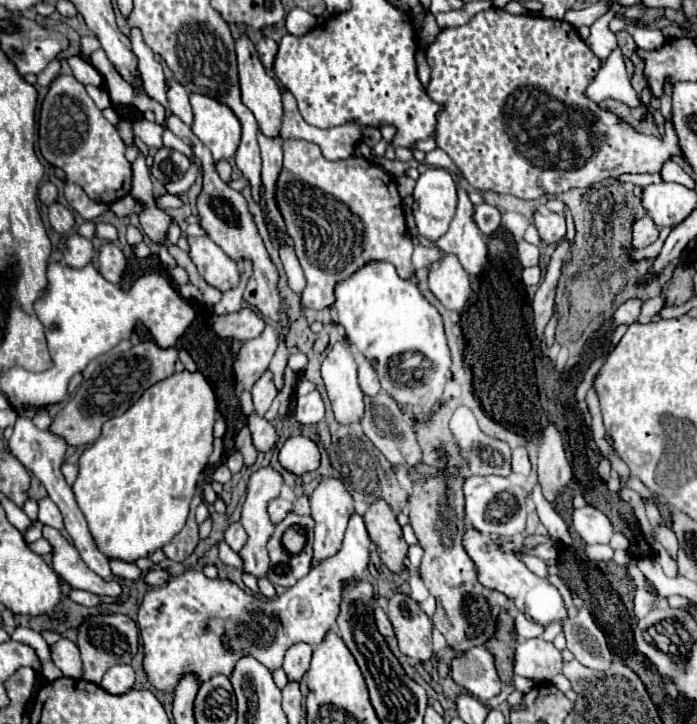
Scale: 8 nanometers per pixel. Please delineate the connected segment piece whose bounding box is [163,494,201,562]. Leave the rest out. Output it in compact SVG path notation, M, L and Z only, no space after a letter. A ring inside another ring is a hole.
M195 494L191 500L191 512L189 512L185 528L167 546L163 546L165 556L173 562L183 562L189 554L193 554L195 546L199 544L199 524L195 520L195 508L199 502L201 502L201 496Z

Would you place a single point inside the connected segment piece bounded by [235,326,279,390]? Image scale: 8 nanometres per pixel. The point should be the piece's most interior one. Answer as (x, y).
(254, 357)

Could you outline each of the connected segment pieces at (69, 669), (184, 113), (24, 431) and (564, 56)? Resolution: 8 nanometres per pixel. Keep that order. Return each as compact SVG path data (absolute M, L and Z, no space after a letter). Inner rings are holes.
M61 638L59 642L49 646L51 652L51 660L55 666L59 666L59 670L63 672L63 676L67 678L81 678L81 656L79 656L79 648L75 642L71 642L69 638Z
M169 80L169 90L167 90L167 100L169 100L169 108L175 116L179 116L187 126L191 126L193 122L193 112L191 112L191 104L189 104L189 94L183 86L179 86L179 82Z
M17 418L15 422L15 432L9 438L9 450L11 454L27 468L31 470L41 484L47 488L49 498L59 506L63 518L65 518L65 530L69 532L69 536L73 538L73 546L79 550L81 558L85 560L85 564L97 572L101 578L105 580L113 580L113 574L109 570L109 562L107 556L99 554L99 548L95 546L95 540L91 538L91 532L87 530L87 520L83 518L83 512L79 510L79 506L75 506L75 496L71 486L67 486L63 474L61 474L61 464L65 460L65 452L67 452L67 442L63 442L63 438L59 438L59 434L51 434L49 430L39 430L29 418Z
M491 6L485 12L477 12L467 24L463 26L455 26L455 28L443 28L435 42L431 42L427 46L427 62L431 66L431 82L427 86L427 94L435 100L435 102L443 102L445 108L441 114L437 114L437 130L435 130L435 142L441 150L445 150L449 154L449 158L455 162L455 166L465 174L467 182L481 190L481 192L497 192L497 194L511 194L523 200L533 200L533 198L541 198L541 196L553 196L553 194L563 194L571 188L585 188L585 186L593 186L599 184L603 180L611 180L617 178L621 174L657 174L663 166L665 160L669 160L671 156L681 156L681 148L677 144L677 134L673 130L673 126L667 130L667 134L663 138L655 138L655 136L645 136L637 130L633 130L633 126L623 126L623 122L619 122L621 116L617 116L615 112L601 108L597 102L593 102L591 98L587 98L585 88L593 82L593 78L597 76L597 72L601 70L601 60L591 52L591 48L579 38L577 28L571 26L565 20L551 20L551 18L543 18L543 16L513 16L509 12L505 12L503 8L495 8Z

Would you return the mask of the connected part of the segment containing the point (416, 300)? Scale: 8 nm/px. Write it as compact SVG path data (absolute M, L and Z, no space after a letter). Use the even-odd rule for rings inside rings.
M373 262L351 278L339 282L335 288L335 298L339 324L345 328L349 342L365 358L375 362L383 390L403 408L415 408L415 412L423 414L433 412L437 408L437 398L443 394L447 378L451 376L451 354L441 314L433 304L429 304L417 284L411 280L401 280L389 262ZM403 352L421 352L431 362L419 386L397 384L388 373L391 357Z

